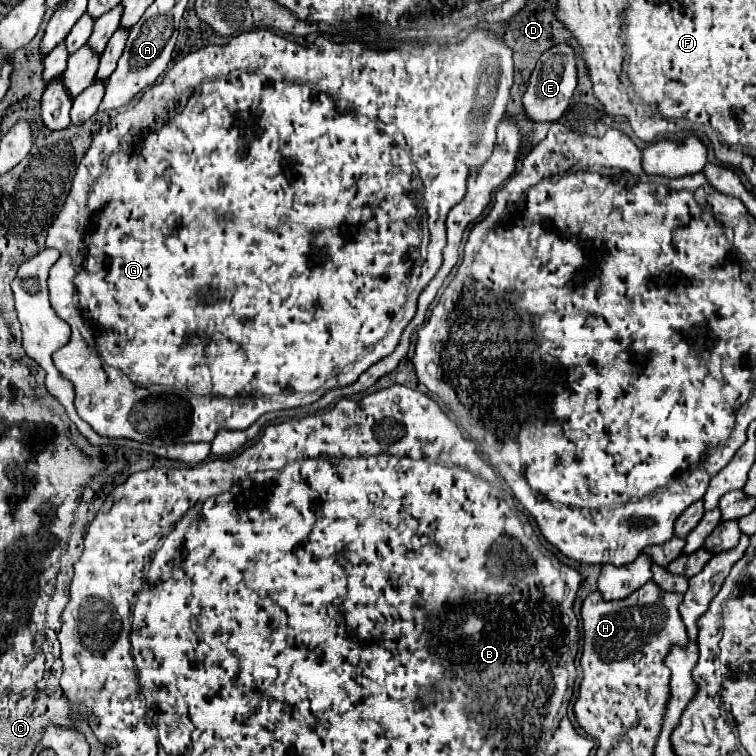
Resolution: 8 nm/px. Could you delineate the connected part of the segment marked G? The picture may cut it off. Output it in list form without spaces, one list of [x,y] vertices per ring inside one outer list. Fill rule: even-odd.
[[[253,30],[253,32],[245,32],[235,36],[229,44],[225,46],[205,46],[201,50],[195,50],[191,54],[187,54],[185,58],[177,60],[173,64],[173,68],[161,78],[161,82],[153,84],[151,88],[147,88],[143,92],[143,96],[135,102],[133,108],[113,116],[101,130],[99,134],[93,138],[91,148],[87,150],[87,154],[83,156],[77,174],[75,174],[75,186],[71,186],[69,196],[63,204],[63,208],[59,210],[57,218],[53,220],[49,234],[47,234],[47,248],[57,248],[61,252],[61,258],[53,264],[51,272],[49,272],[49,298],[51,298],[51,306],[55,310],[55,314],[65,320],[73,334],[71,340],[53,354],[53,362],[57,366],[57,370],[73,382],[75,386],[75,408],[77,414],[101,436],[107,438],[129,438],[129,440],[137,440],[137,442],[147,442],[147,444],[155,444],[155,446],[171,446],[171,444],[185,444],[185,442],[211,442],[215,438],[215,434],[219,432],[219,428],[225,430],[245,430],[249,428],[259,416],[263,416],[265,412],[275,412],[275,410],[285,410],[285,408],[297,408],[297,406],[307,406],[317,402],[325,392],[333,390],[333,388],[343,388],[353,384],[369,366],[373,366],[375,362],[379,362],[381,358],[389,356],[395,346],[399,344],[401,332],[405,330],[405,326],[413,320],[415,316],[415,308],[417,308],[417,296],[421,294],[421,290],[429,284],[429,280],[435,276],[435,272],[441,266],[441,250],[445,246],[445,218],[449,214],[449,210],[459,204],[465,196],[465,188],[467,188],[467,178],[471,174],[471,166],[479,168],[493,150],[495,144],[495,130],[499,126],[499,122],[505,116],[505,108],[509,102],[509,92],[513,86],[513,58],[511,58],[511,50],[497,40],[493,34],[483,32],[483,30],[475,30],[467,40],[463,40],[461,44],[427,44],[427,46],[411,46],[405,44],[397,50],[389,50],[389,52],[375,52],[371,48],[363,48],[361,44],[355,42],[347,42],[347,44],[335,44],[323,36],[319,36],[313,44],[301,46],[293,40],[287,40],[271,30]],[[173,392],[175,396],[179,396],[183,402],[187,404],[173,404]],[[217,414],[225,414],[225,424],[219,426],[215,424],[215,416]]]

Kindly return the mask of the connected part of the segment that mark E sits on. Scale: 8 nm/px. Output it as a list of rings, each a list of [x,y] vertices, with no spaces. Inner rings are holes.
[[[559,44],[551,50],[547,50],[539,58],[539,62],[529,78],[527,90],[523,94],[525,118],[531,122],[557,122],[563,116],[563,112],[569,108],[575,86],[577,86],[577,70],[575,70],[573,48],[569,48],[567,44]]]

